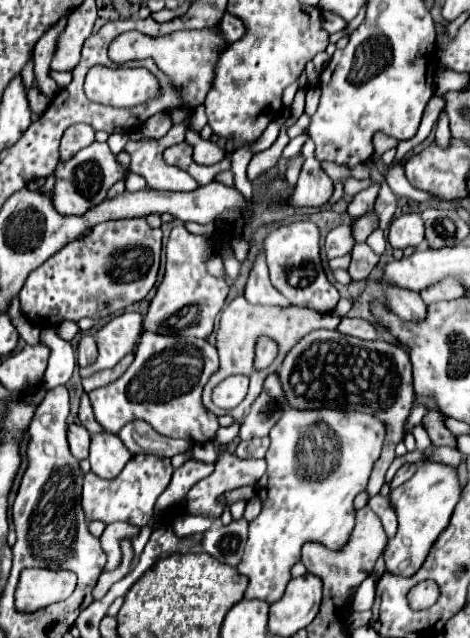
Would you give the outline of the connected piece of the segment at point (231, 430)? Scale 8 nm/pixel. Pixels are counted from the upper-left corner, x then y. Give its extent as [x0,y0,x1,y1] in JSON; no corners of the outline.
[212,422,240,446]

